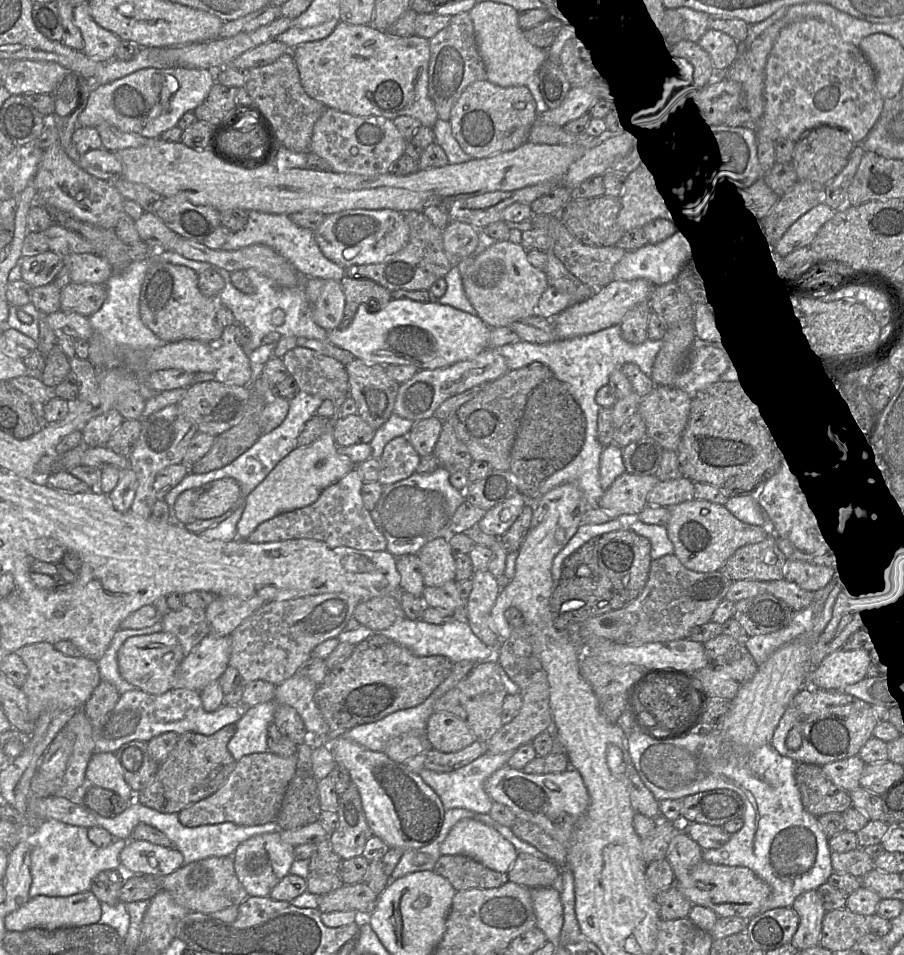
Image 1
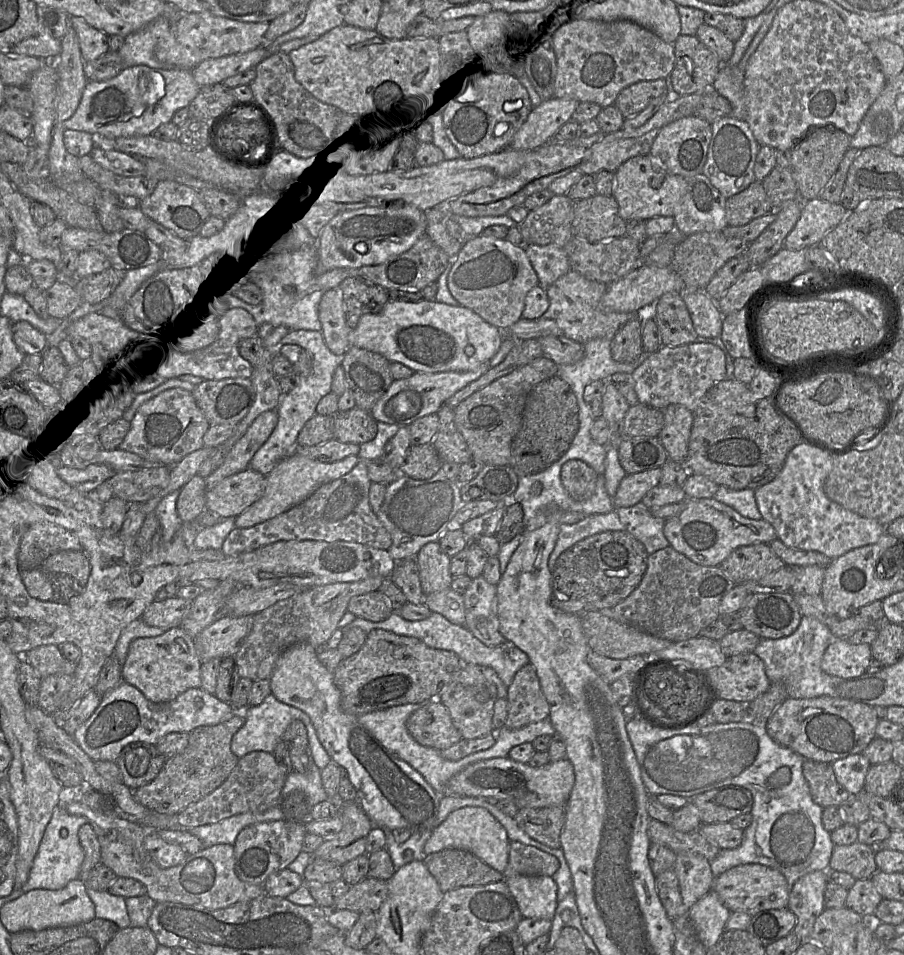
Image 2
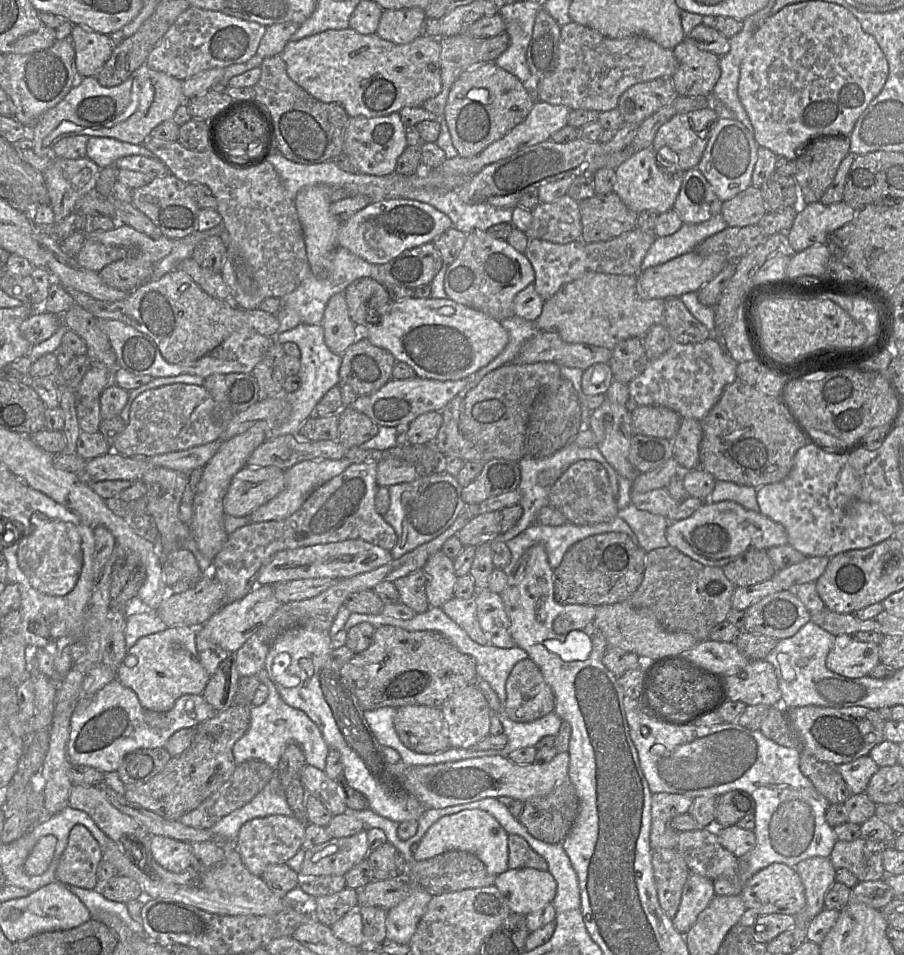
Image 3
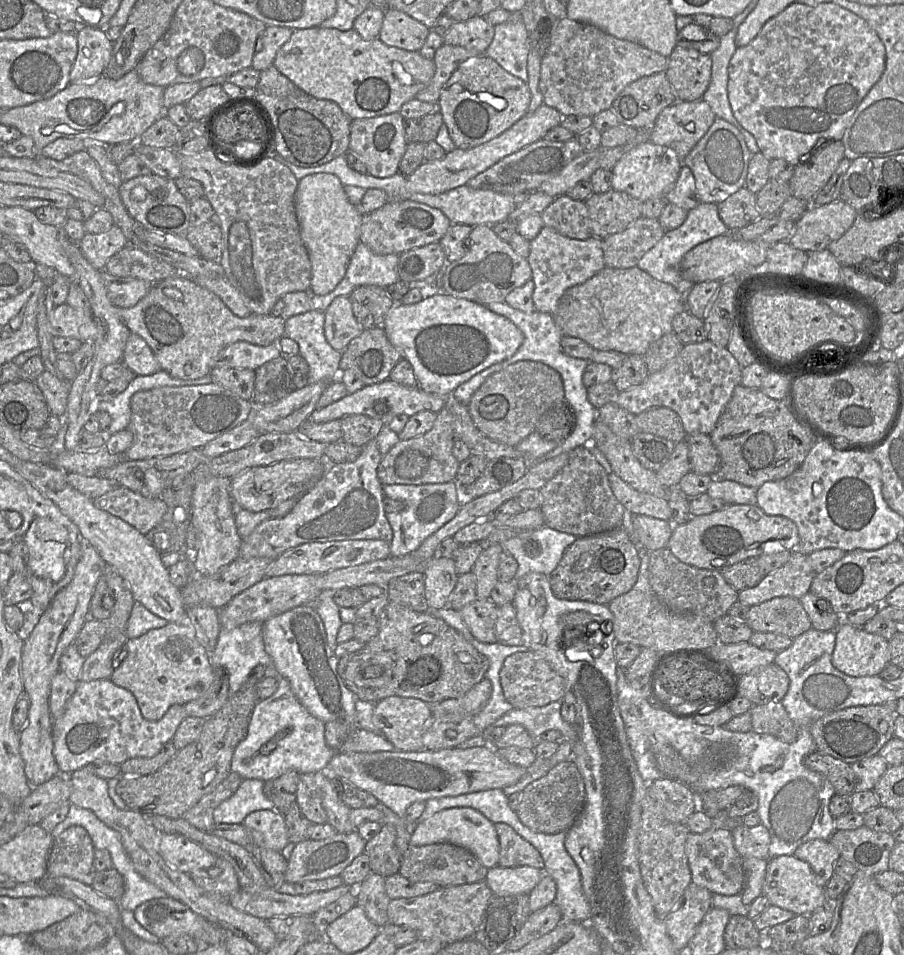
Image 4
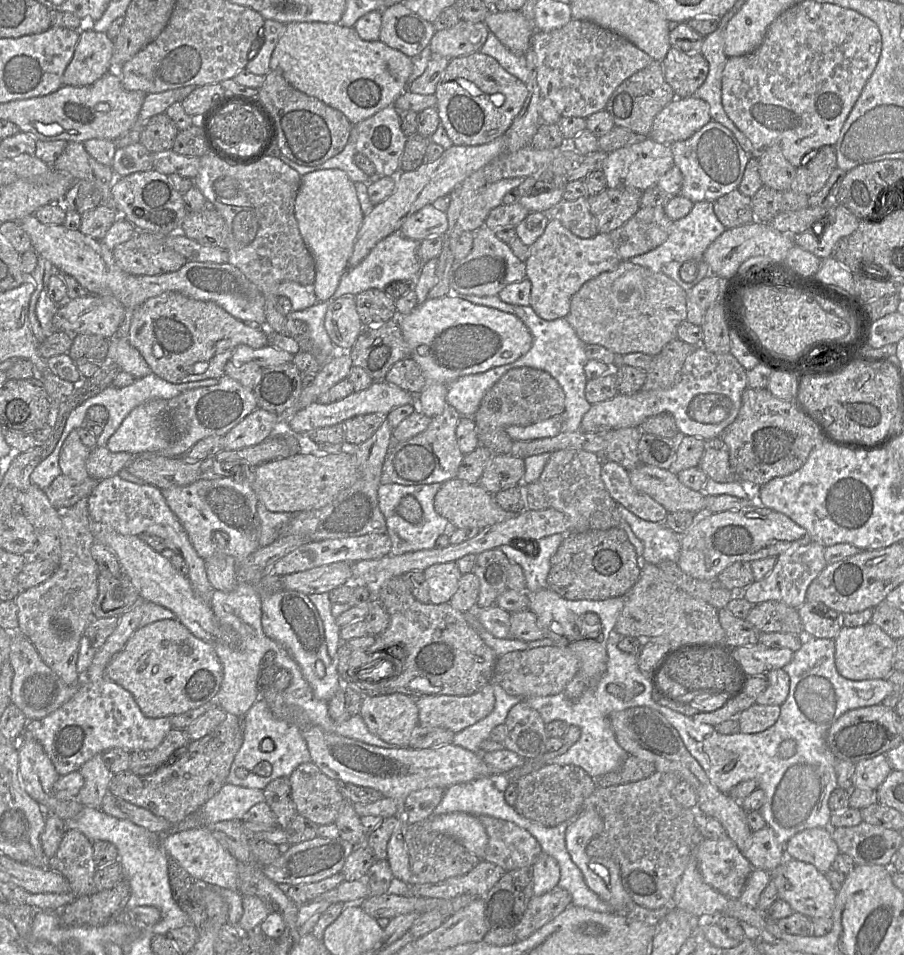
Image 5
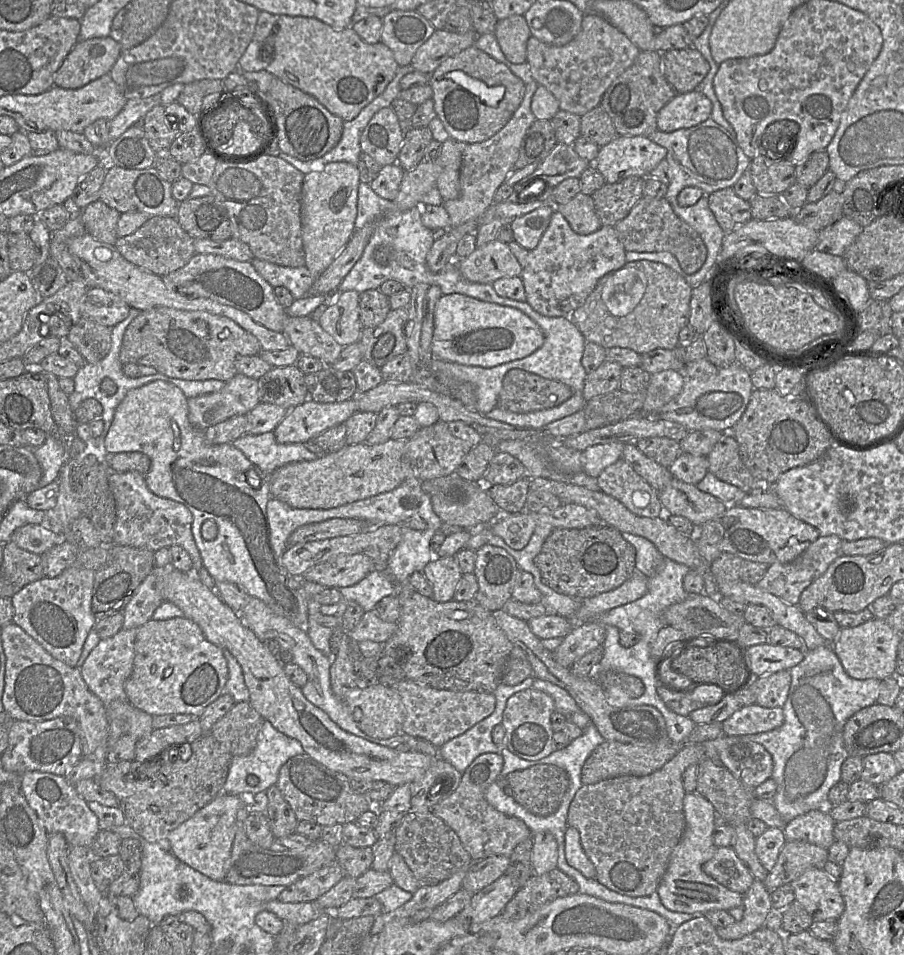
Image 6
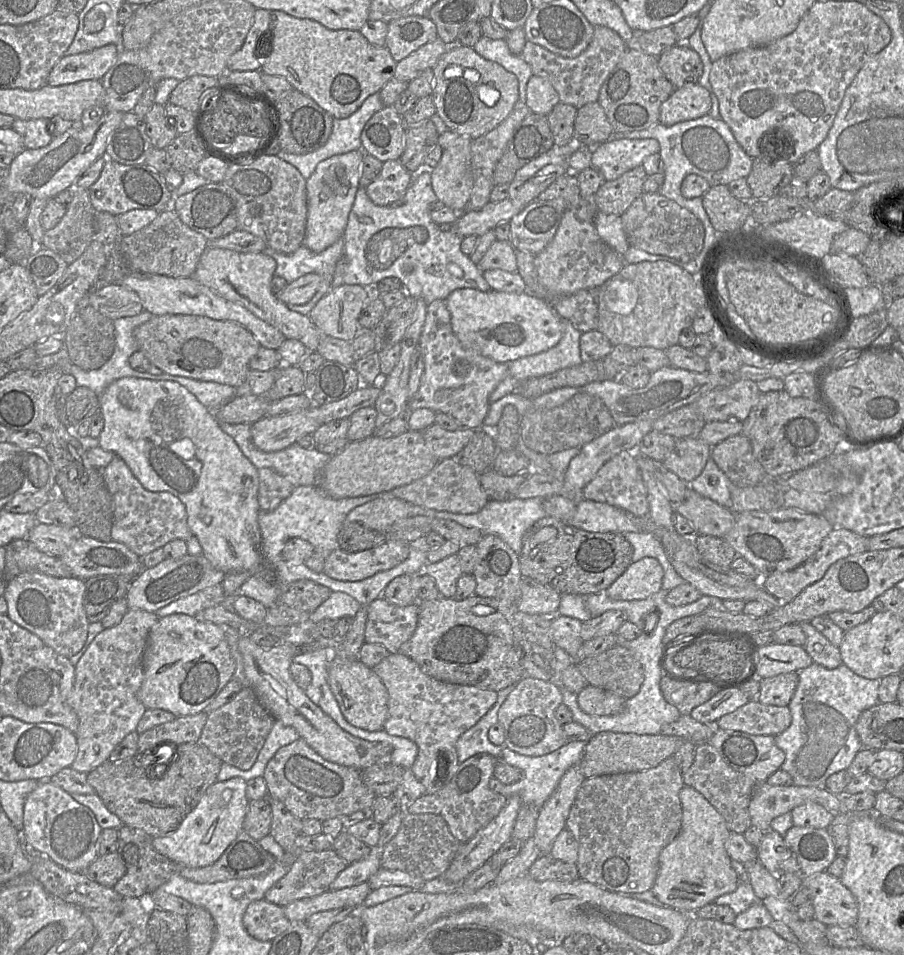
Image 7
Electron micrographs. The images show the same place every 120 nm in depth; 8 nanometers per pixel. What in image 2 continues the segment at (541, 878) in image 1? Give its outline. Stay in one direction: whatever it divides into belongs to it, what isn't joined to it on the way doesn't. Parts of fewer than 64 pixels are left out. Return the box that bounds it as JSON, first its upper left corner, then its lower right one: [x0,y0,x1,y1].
[504,841,559,877]

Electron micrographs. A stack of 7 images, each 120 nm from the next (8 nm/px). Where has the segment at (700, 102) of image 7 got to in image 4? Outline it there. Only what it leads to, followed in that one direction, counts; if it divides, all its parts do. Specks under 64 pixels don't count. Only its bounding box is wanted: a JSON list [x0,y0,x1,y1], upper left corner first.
[650,100,716,160]

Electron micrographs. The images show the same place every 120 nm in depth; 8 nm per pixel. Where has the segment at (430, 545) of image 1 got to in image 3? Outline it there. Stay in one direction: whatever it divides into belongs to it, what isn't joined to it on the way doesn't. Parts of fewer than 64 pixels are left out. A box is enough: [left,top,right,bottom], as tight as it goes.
[423,550,458,607]

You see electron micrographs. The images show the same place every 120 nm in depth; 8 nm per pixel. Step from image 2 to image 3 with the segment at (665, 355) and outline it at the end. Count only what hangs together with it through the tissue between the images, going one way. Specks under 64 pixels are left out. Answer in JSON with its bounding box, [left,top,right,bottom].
[629,338,738,421]

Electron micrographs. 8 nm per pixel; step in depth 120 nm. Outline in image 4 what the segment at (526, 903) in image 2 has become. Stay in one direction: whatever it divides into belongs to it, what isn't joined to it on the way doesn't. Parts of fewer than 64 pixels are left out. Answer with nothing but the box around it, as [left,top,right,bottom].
[486,866,544,896]

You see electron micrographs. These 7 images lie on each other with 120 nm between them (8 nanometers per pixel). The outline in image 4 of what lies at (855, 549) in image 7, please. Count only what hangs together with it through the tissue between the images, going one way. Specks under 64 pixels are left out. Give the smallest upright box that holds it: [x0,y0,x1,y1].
[738,551,815,607]

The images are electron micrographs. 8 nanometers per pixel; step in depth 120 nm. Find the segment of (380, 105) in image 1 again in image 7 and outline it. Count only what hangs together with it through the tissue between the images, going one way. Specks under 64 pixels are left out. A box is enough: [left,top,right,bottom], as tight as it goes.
[258,10,397,118]

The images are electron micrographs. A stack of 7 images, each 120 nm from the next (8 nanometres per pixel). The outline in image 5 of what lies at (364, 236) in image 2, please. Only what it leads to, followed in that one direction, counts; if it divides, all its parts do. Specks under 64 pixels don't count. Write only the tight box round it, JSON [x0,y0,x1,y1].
[400,204,448,242]

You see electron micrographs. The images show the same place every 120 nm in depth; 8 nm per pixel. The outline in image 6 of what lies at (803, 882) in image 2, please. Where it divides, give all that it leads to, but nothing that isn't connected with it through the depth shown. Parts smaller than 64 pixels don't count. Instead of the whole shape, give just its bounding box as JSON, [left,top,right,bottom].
[783,808,836,850]

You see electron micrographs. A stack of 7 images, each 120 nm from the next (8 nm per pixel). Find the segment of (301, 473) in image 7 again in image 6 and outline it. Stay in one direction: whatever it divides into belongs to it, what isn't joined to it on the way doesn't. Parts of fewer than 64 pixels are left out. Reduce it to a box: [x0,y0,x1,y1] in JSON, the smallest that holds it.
[232,432,319,476]

